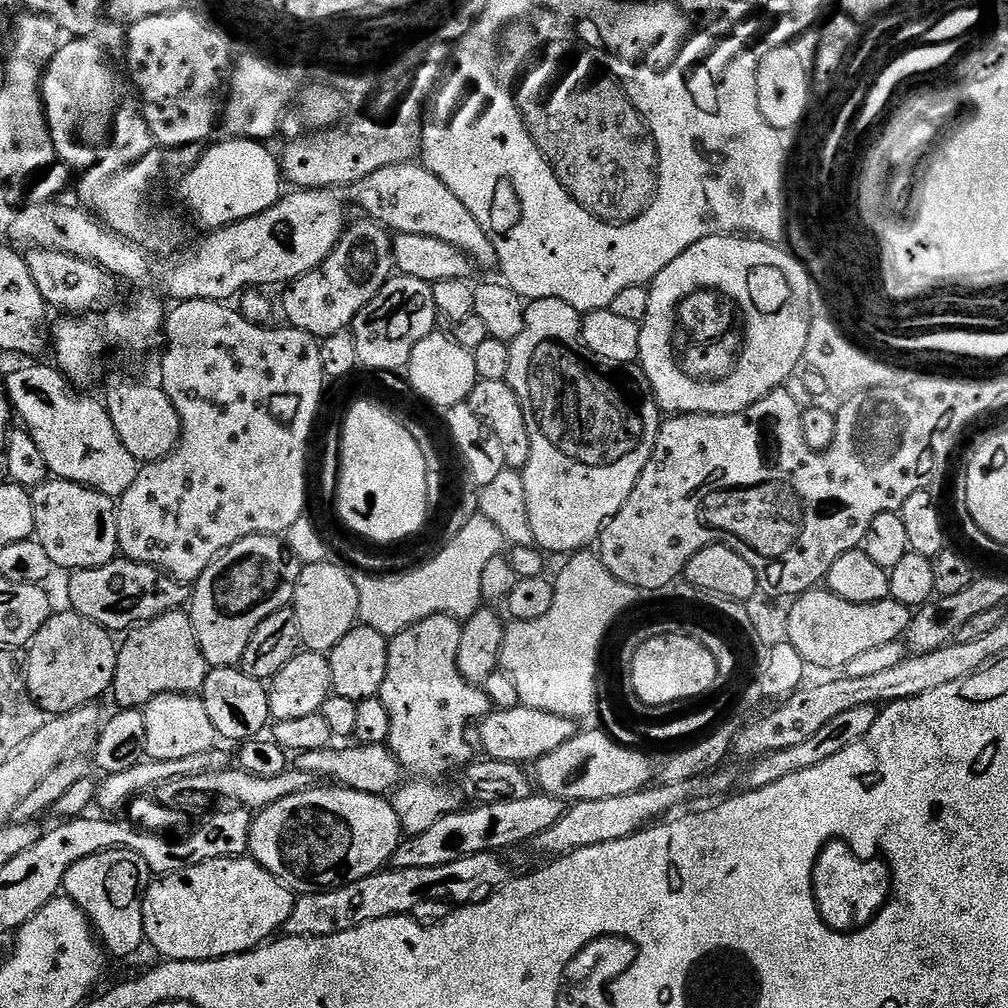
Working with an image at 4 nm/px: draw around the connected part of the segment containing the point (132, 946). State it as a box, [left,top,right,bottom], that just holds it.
[63,848,153,956]

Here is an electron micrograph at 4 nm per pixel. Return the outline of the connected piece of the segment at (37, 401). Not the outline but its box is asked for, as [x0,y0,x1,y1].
[6,364,141,498]

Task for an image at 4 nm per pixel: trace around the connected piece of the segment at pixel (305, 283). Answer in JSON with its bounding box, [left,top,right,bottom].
[283,218,394,338]

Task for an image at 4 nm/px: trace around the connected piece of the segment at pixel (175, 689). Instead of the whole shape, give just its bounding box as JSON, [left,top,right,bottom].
[110,610,209,709]

